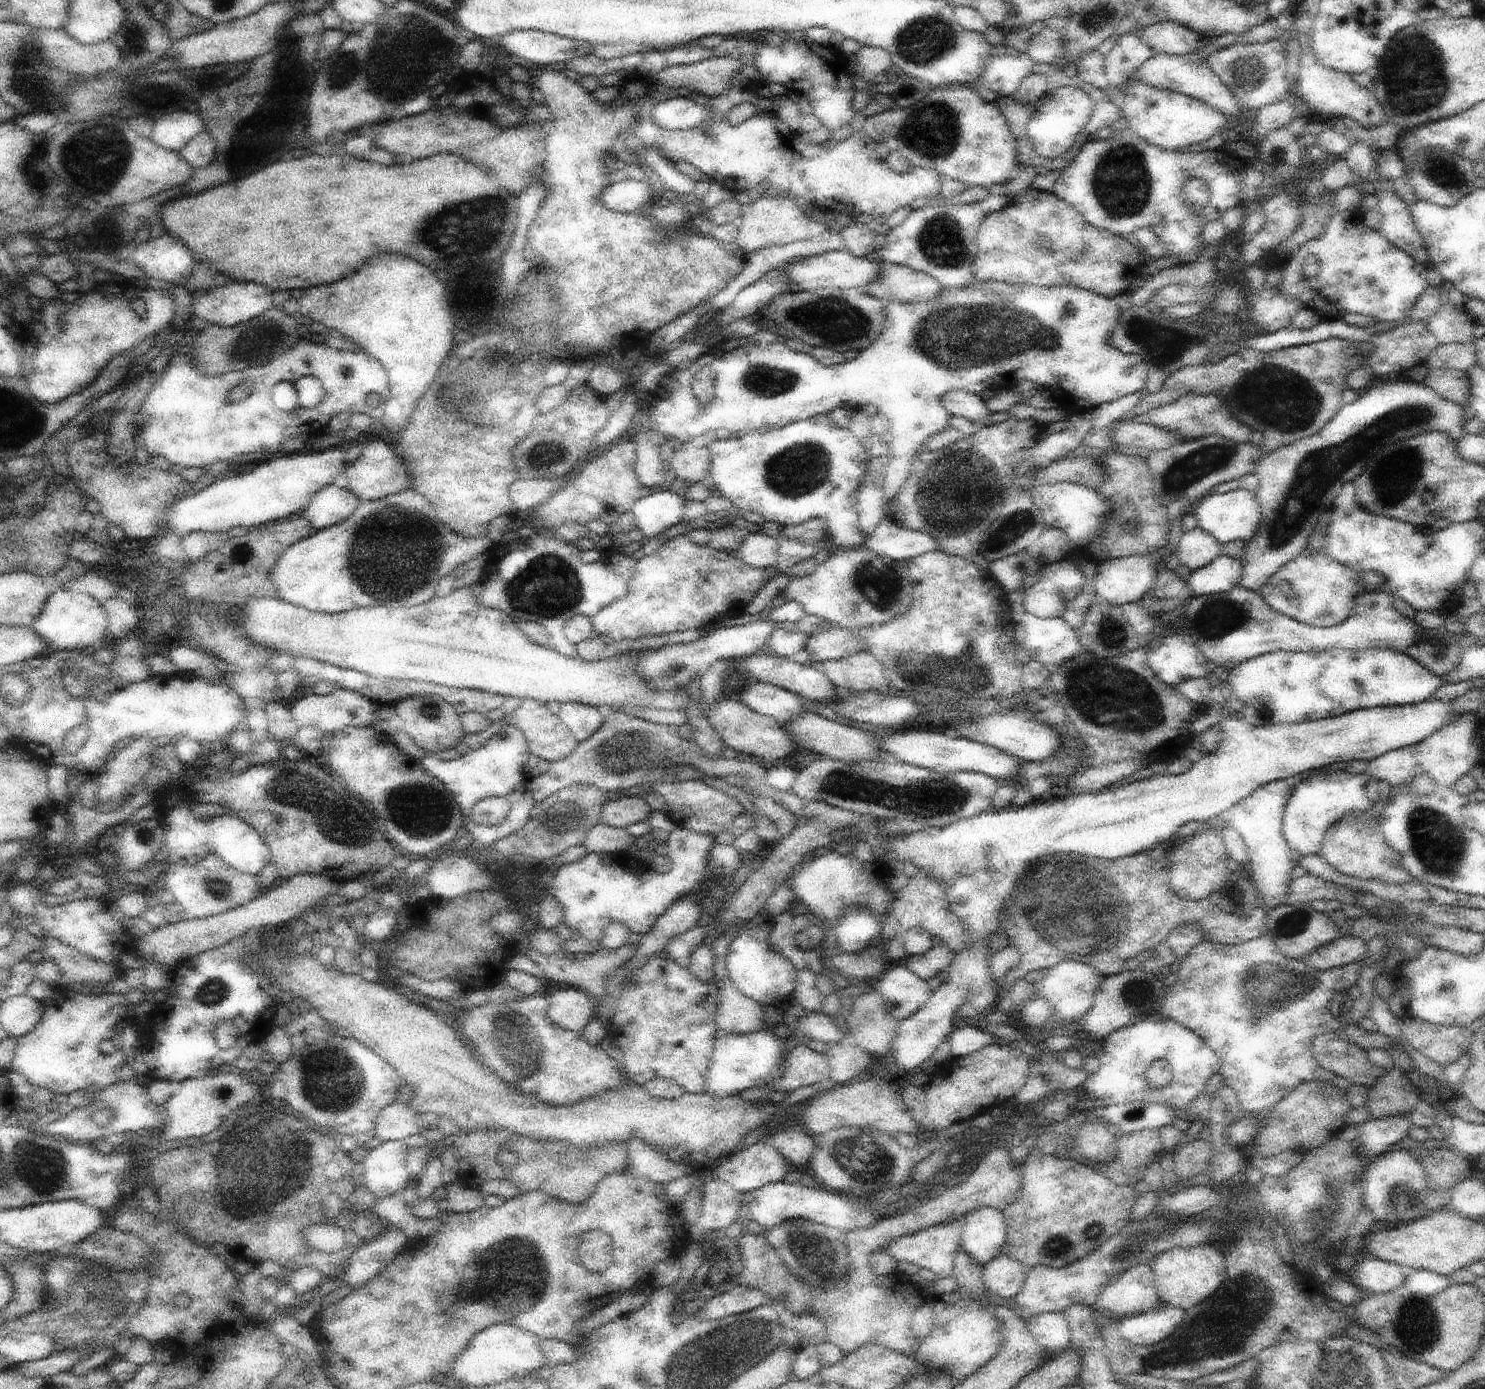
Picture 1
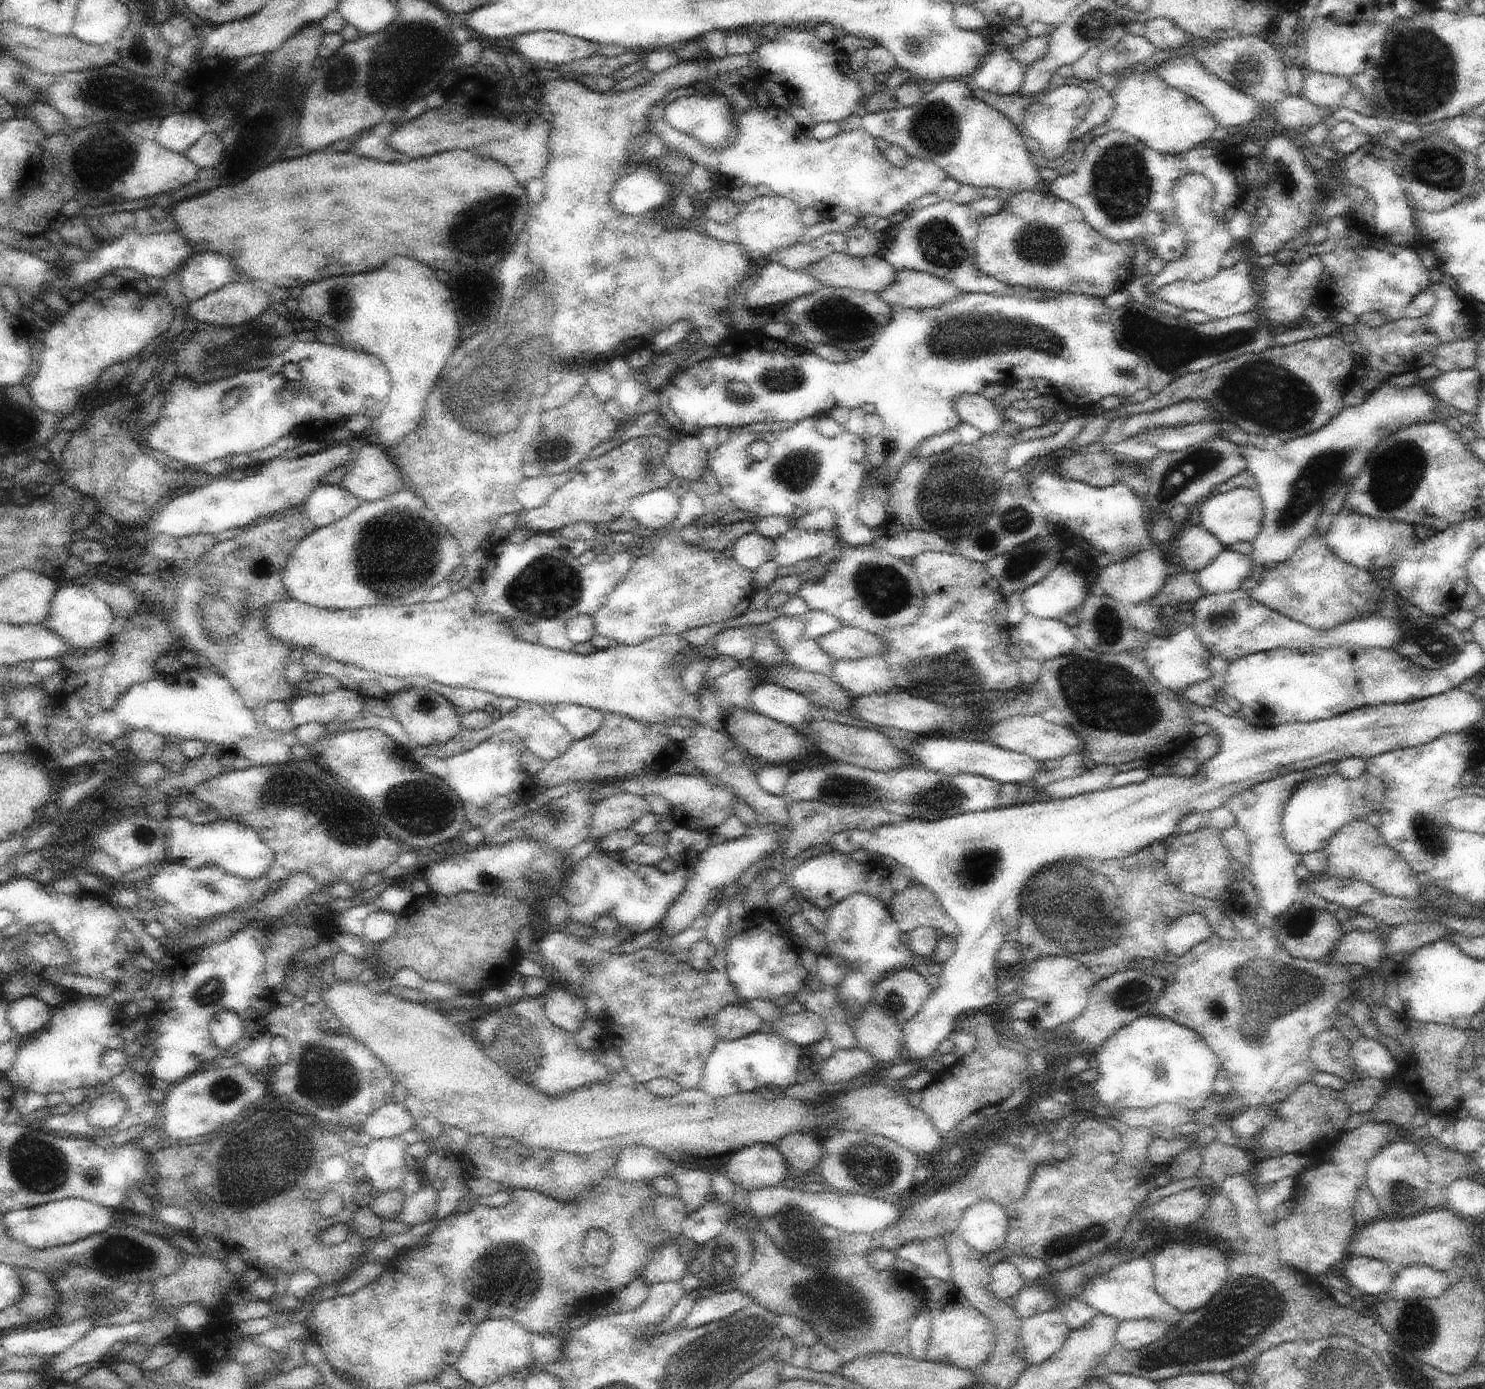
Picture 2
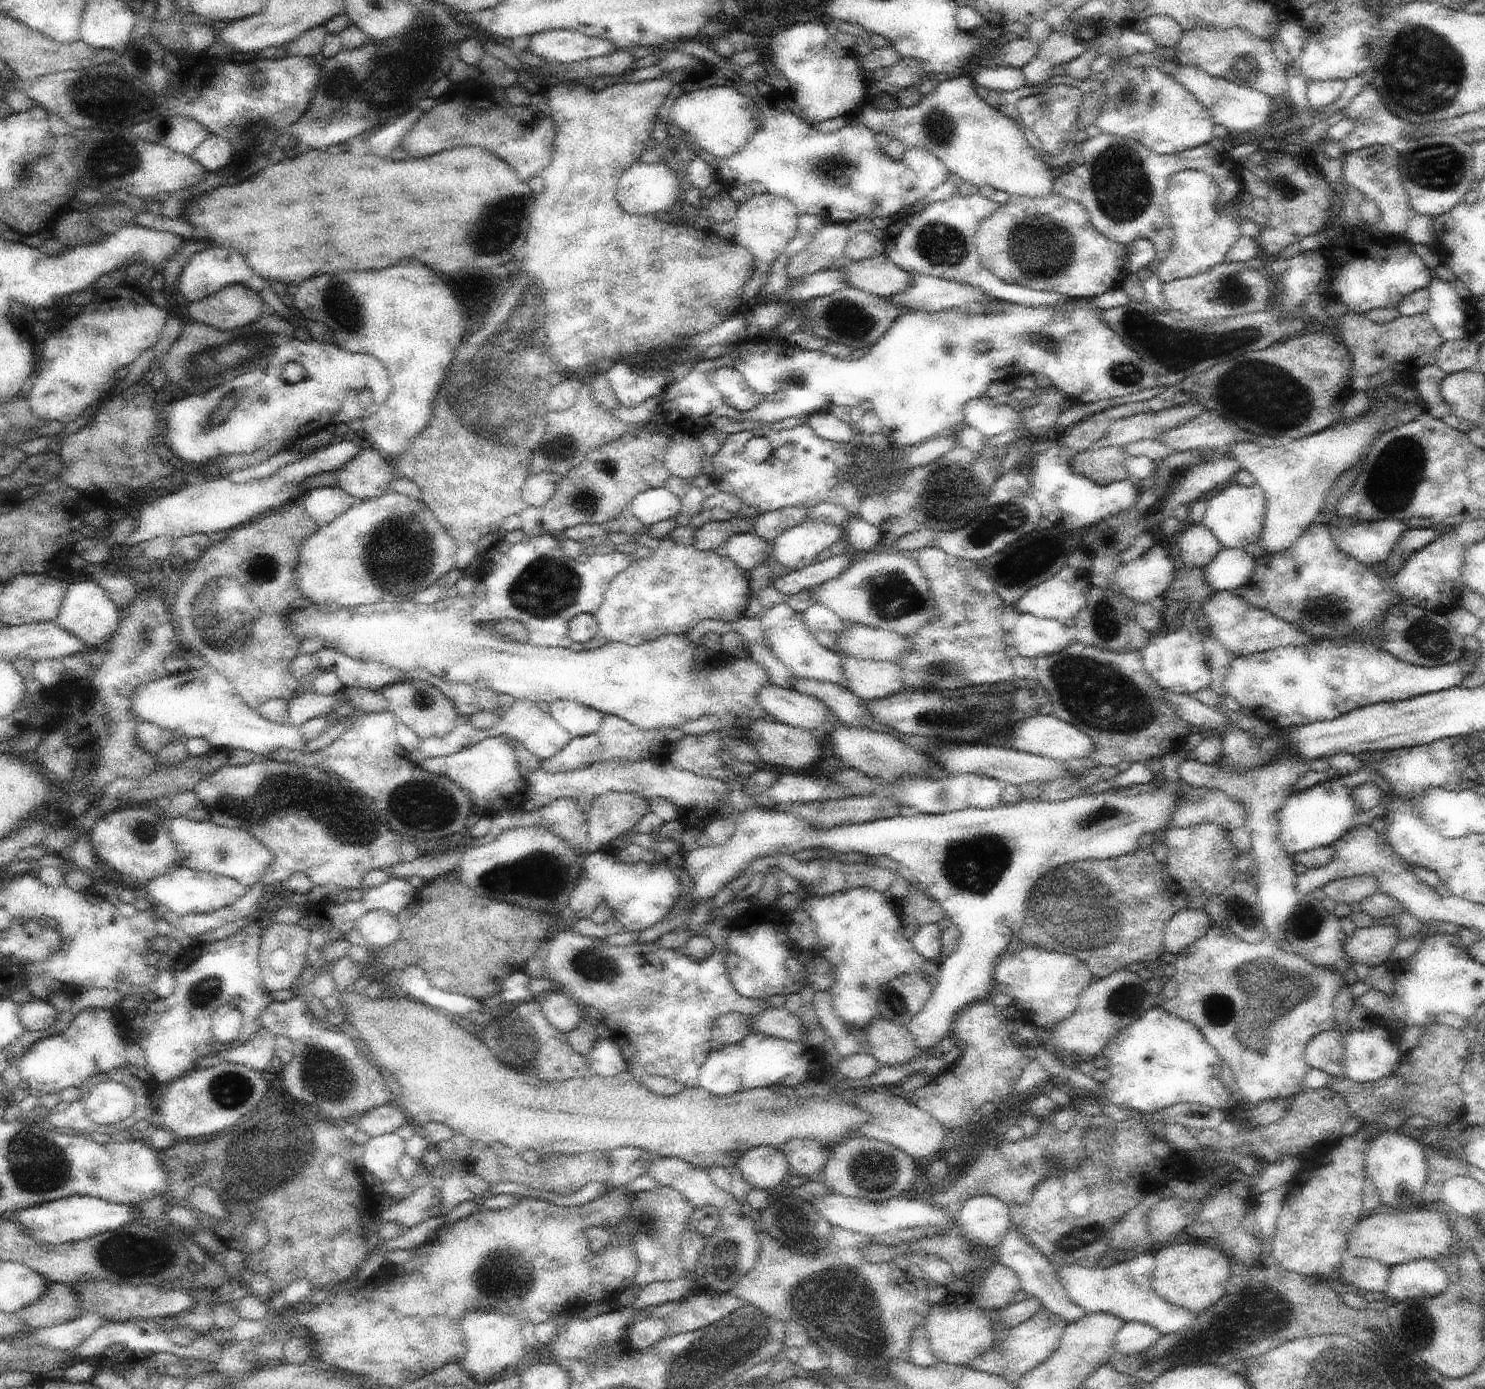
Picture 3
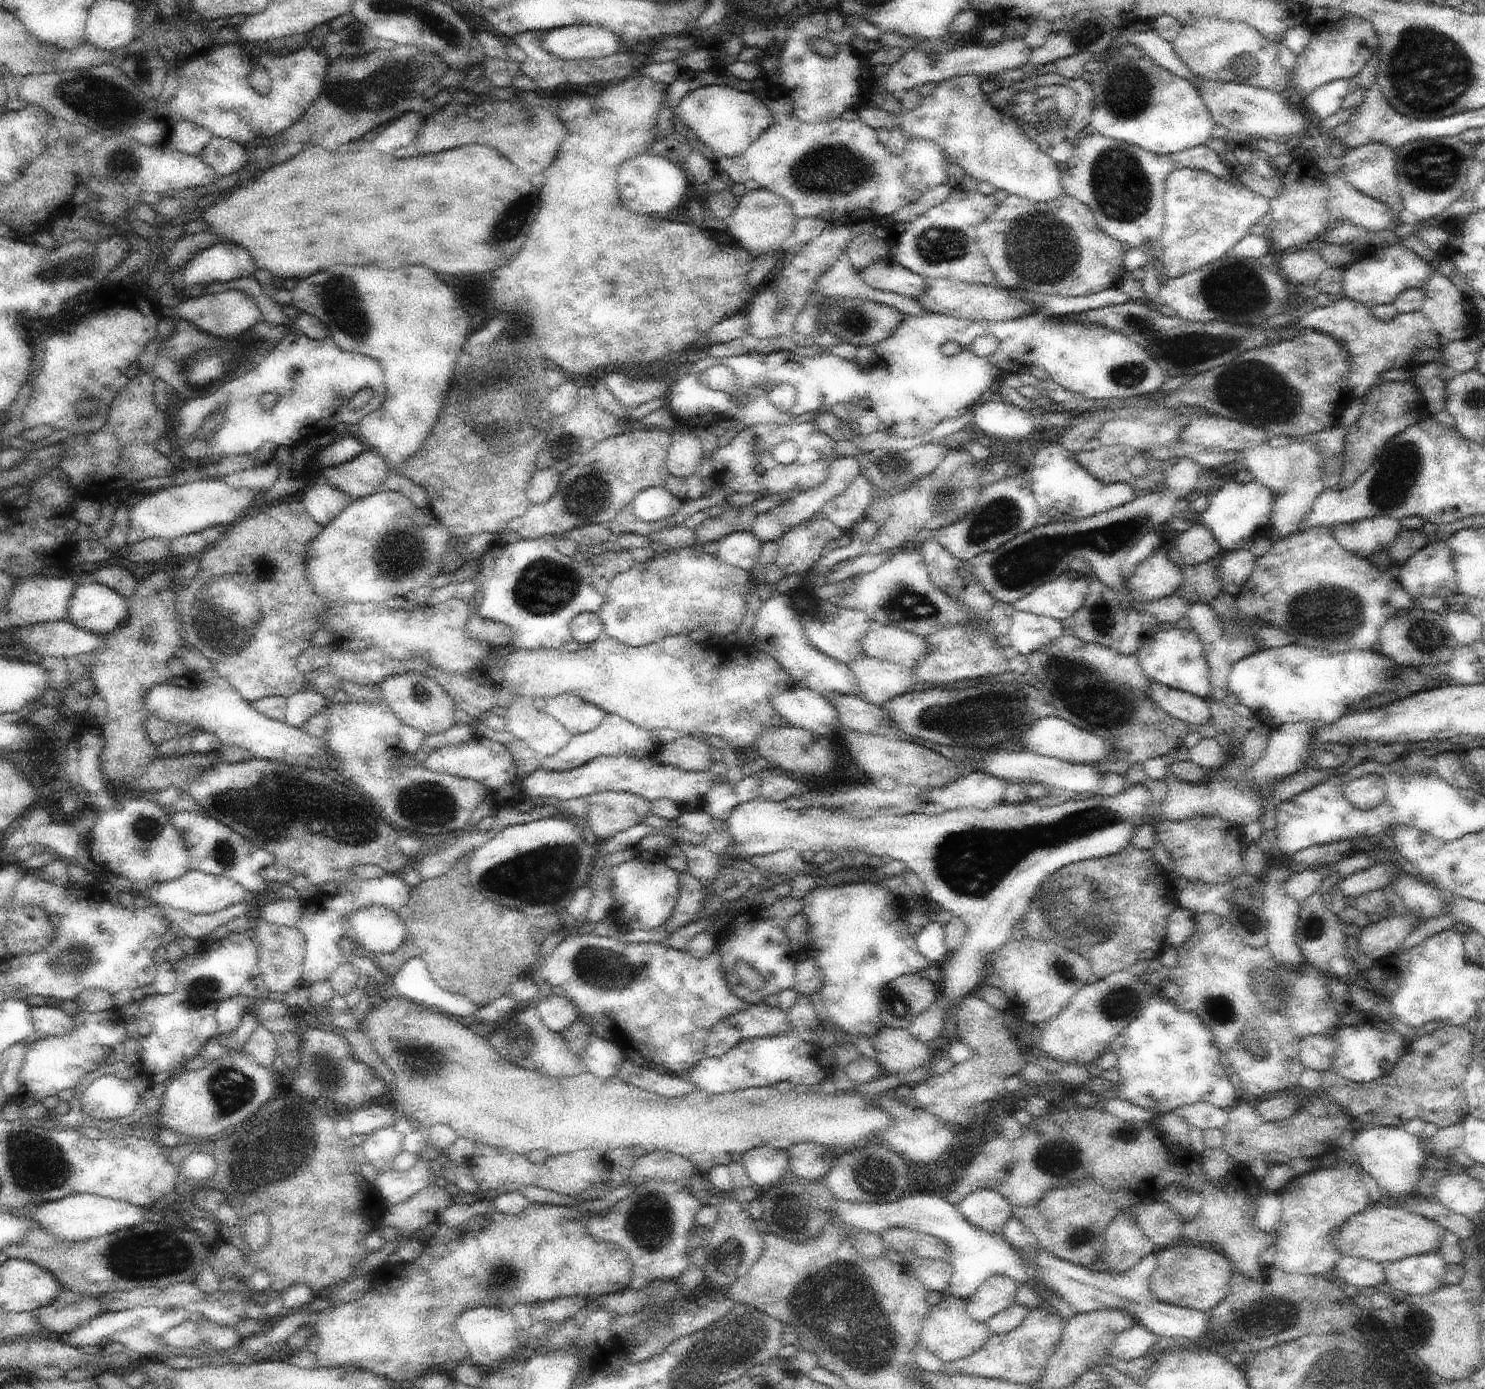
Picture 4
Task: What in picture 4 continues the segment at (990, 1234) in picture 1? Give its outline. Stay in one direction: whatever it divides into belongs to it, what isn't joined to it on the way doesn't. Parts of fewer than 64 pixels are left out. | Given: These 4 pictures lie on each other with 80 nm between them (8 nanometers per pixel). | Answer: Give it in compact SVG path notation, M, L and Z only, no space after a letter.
M979 1188L957 1207L974 1228L993 1235L1002 1235L1012 1217L1011 1204L992 1189Z

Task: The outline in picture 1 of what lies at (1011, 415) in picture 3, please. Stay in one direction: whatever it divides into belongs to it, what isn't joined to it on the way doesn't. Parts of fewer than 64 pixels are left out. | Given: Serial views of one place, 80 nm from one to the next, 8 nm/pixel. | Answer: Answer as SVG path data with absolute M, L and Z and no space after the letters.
M953 390L946 392L946 396L942 396L942 404L946 406L946 410L953 416L960 416L976 422L981 428L988 426L988 420L992 412L986 406L986 400L980 395L966 392L964 390Z

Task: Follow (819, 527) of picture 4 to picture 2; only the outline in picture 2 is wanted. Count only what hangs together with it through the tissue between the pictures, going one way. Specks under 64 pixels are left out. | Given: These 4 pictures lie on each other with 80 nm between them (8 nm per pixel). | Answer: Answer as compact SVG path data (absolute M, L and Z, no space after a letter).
M793 526L773 541L778 566L794 566L802 560L817 558L825 552L834 554L841 546L836 527L829 531L807 531Z

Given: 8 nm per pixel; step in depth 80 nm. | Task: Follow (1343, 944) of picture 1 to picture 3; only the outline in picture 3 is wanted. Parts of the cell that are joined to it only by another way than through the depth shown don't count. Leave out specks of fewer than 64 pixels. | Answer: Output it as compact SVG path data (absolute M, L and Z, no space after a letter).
M1385 922L1367 928L1349 928L1345 953L1352 964L1359 962L1371 968L1389 961L1398 942L1396 922Z

